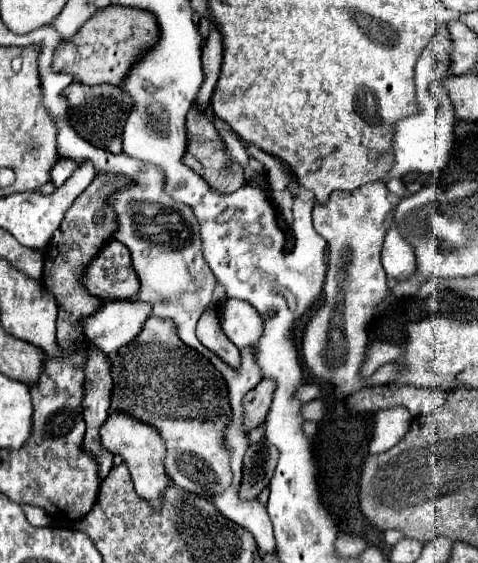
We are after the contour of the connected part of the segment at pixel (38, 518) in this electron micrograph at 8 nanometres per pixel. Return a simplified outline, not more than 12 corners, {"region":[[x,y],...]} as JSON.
{"region":[[23,504],[33,526],[49,526],[49,516],[41,508]]}

